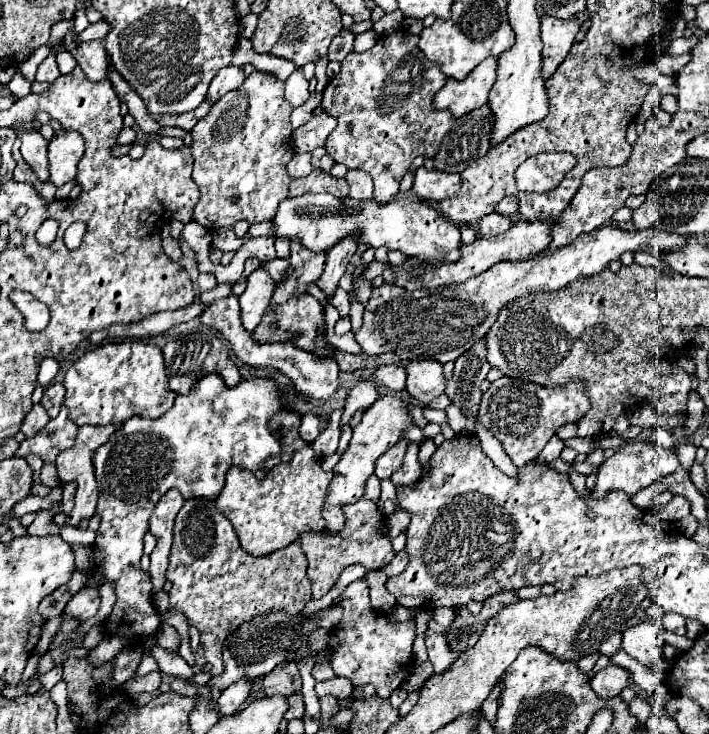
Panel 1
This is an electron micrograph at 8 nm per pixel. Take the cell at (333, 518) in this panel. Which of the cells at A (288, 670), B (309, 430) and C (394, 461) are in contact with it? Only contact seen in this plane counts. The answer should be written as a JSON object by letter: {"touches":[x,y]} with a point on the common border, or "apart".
{"A":"apart","B":"apart","C":{"touches":[386,451]}}

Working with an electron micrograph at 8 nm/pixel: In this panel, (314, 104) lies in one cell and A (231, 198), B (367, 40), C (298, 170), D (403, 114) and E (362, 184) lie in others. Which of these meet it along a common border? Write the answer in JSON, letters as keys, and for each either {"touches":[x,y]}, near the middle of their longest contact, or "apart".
{"A":{"touches":[291,121]},"B":"apart","C":"apart","D":{"touches":[321,101]},"E":"apart"}

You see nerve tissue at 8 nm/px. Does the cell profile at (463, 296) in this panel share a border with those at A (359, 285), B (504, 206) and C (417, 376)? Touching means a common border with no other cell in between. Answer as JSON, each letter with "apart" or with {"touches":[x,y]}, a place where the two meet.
{"A":{"touches":[370,295]},"B":"apart","C":{"touches":[428,359]}}

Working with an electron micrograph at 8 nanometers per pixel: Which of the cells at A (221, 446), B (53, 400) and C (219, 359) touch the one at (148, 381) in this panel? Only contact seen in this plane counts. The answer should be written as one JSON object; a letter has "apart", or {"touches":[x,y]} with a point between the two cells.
{"A":{"touches":[150,418]},"B":{"touches":[64,392]},"C":{"touches":[166,373]}}

